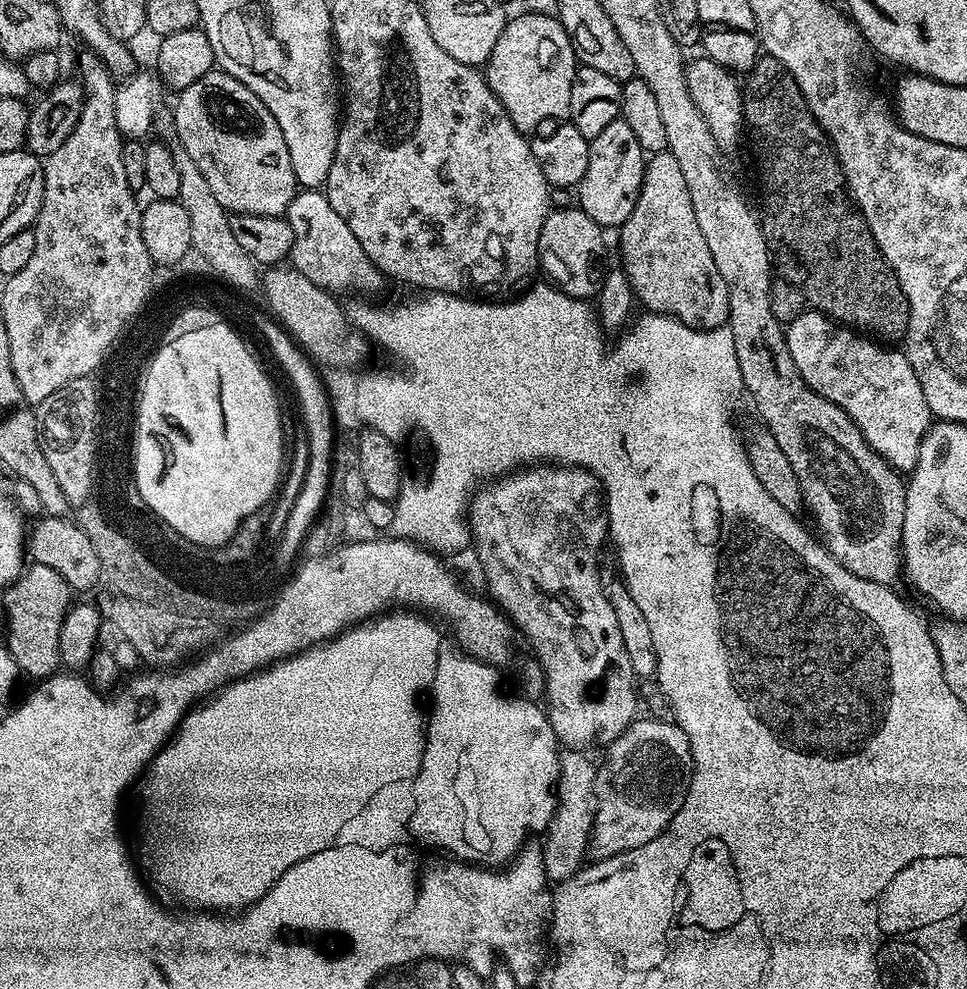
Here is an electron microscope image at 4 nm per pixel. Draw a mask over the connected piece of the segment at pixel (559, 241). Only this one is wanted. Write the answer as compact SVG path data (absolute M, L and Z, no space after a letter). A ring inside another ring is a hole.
M557 208L549 211L546 222L542 222L542 230L538 238L538 268L545 272L559 292L573 296L575 300L588 300L595 297L603 286L606 265L604 266L604 236L601 228L590 214L579 208Z

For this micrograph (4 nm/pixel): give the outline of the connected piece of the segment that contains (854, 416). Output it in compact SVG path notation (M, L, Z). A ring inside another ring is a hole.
M815 310L799 312L787 321L784 337L788 343L790 358L794 358L794 366L798 366L798 374L802 374L806 386L846 410L868 445L887 464L891 464L901 474L911 473L918 462L919 447L922 446L922 440L934 417L926 406L926 398L922 398L922 386L918 386L918 378L903 351L891 352L888 349L891 347L843 324L837 324L823 312Z

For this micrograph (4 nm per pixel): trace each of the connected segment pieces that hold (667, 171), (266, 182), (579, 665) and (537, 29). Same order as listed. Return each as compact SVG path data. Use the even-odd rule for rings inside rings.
M665 150L657 152L645 163L642 190L634 202L634 214L618 229L620 235L620 260L622 269L632 288L633 297L645 305L647 311L673 316L691 328L719 328L728 323L728 287L714 266L714 254L702 238L702 226L694 218L690 190L686 190L686 177L678 167L678 158Z
M213 70L206 73L194 86L179 89L174 111L176 139L184 147L186 154L194 158L194 166L202 170L207 185L214 198L222 202L229 213L262 214L263 216L284 216L290 202L296 196L298 185L294 170L290 166L290 150L286 150L286 138L274 122L274 114L229 72Z
M524 466L485 483L473 495L468 505L466 523L470 529L471 543L476 543L476 560L480 563L481 570L484 571L485 582L488 583L489 593L487 592L487 595L519 631L520 628L524 631L524 636L528 639L529 646L532 647L531 655L540 661L545 674L543 699L546 701L546 715L557 741L565 749L583 753L587 753L588 748L594 747L595 744L607 746L614 743L631 726L632 721L637 719L637 681L632 675L630 654L626 654L626 646L622 646L622 634L618 631L618 618L614 614L614 606L610 606L602 580L600 584L600 568L596 565L600 560L600 546L602 542L604 543L608 533L608 513L600 481L586 468Z
M524 12L521 16L513 15L505 24L502 34L498 34L498 42L494 42L494 50L487 64L483 65L482 71L490 90L496 95L516 129L525 134L532 134L537 131L535 128L539 124L544 124L547 120L556 122L567 117L570 110L570 90L577 67L578 61L572 40L561 26L559 19L552 14L547 16L544 12Z

